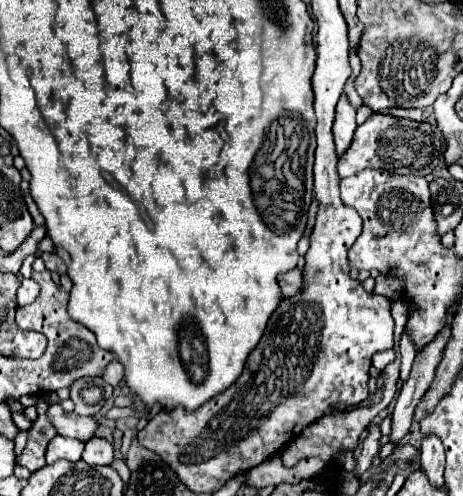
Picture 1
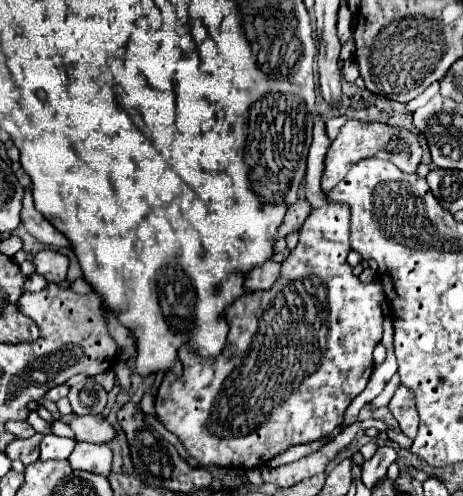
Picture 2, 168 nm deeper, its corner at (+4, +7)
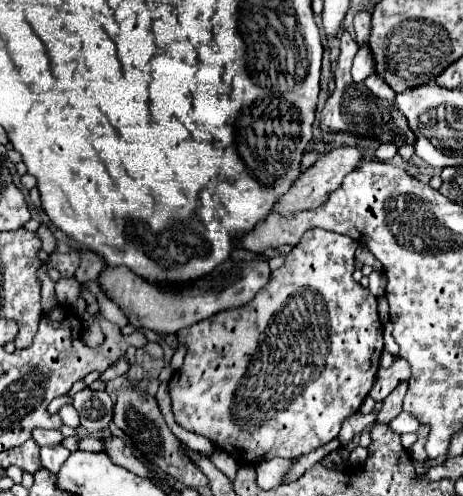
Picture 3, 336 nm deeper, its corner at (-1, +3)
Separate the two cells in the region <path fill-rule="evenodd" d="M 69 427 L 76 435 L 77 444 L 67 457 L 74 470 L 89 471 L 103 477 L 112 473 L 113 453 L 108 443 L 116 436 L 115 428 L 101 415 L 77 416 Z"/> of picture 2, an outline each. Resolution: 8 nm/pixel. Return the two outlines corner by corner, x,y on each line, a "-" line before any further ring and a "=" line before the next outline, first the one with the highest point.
101,415
77,416
70,421
69,427
74,431
77,442
108,444
116,436
115,428
=
77,442
67,457
67,462
74,470
89,471
103,477
112,473
113,453
107,444

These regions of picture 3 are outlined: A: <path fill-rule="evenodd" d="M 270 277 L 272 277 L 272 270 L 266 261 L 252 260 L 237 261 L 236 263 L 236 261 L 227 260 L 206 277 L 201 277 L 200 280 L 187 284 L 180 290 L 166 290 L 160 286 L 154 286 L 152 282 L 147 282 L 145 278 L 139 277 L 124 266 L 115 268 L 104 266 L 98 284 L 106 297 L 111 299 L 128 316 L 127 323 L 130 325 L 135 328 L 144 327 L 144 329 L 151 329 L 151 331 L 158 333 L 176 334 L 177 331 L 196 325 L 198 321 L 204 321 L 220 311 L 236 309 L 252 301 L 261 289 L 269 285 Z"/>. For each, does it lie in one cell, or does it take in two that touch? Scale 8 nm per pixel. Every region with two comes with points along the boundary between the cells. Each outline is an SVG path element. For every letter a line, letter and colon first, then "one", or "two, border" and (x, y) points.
A: one

